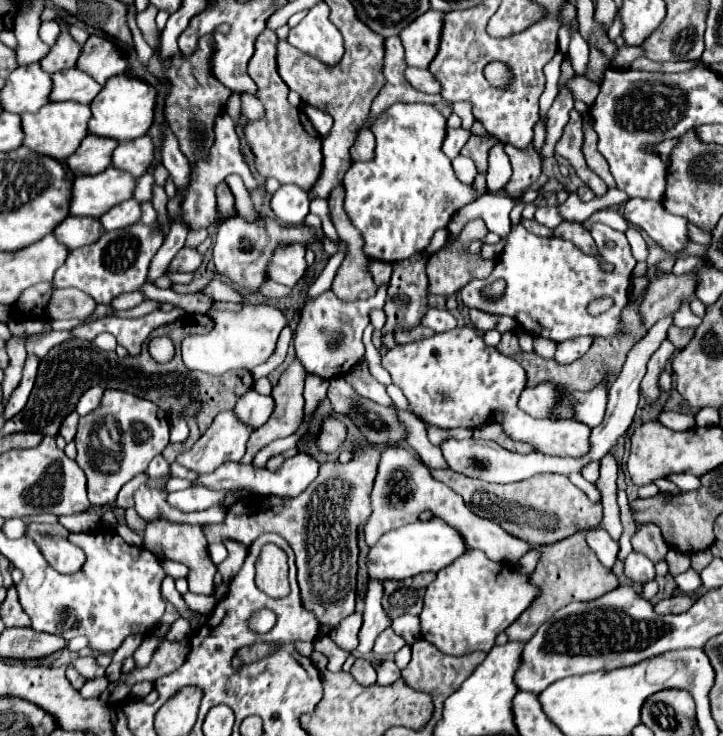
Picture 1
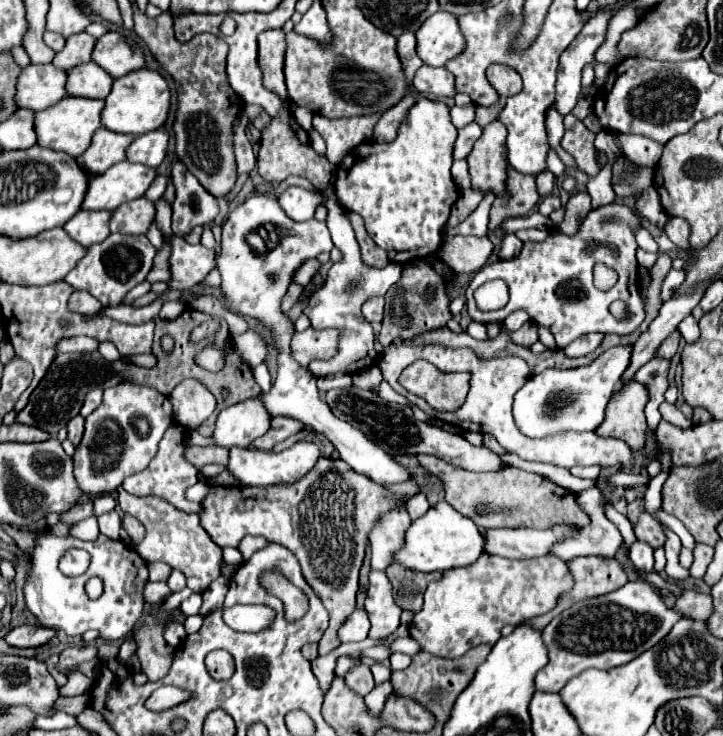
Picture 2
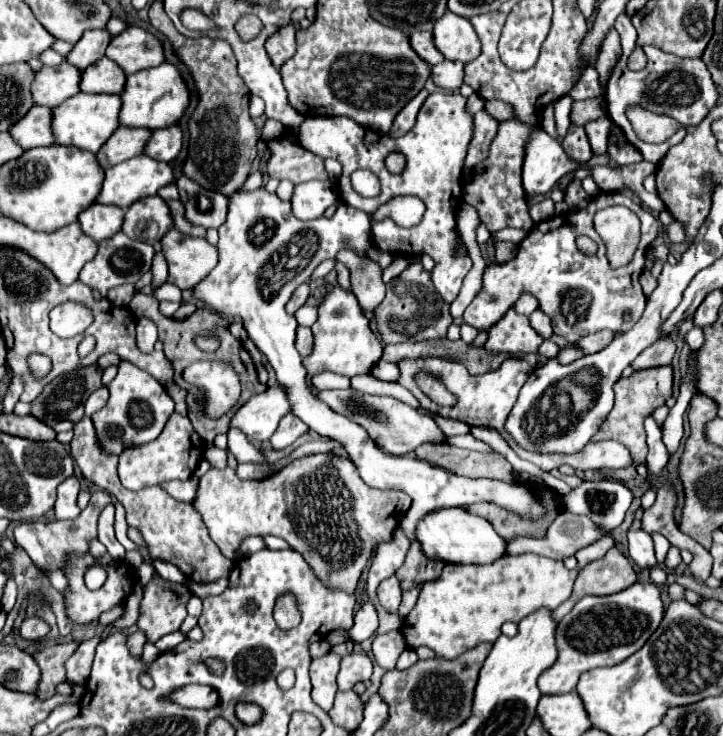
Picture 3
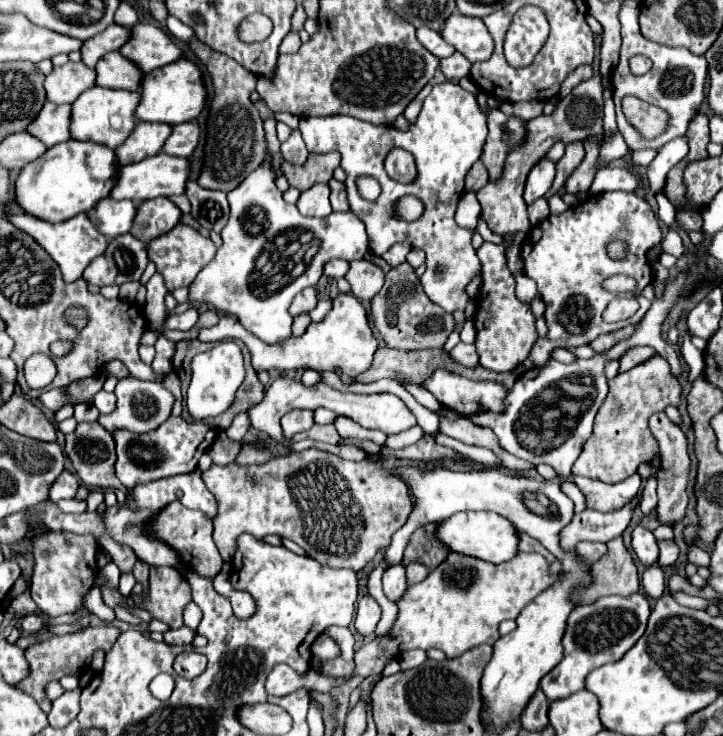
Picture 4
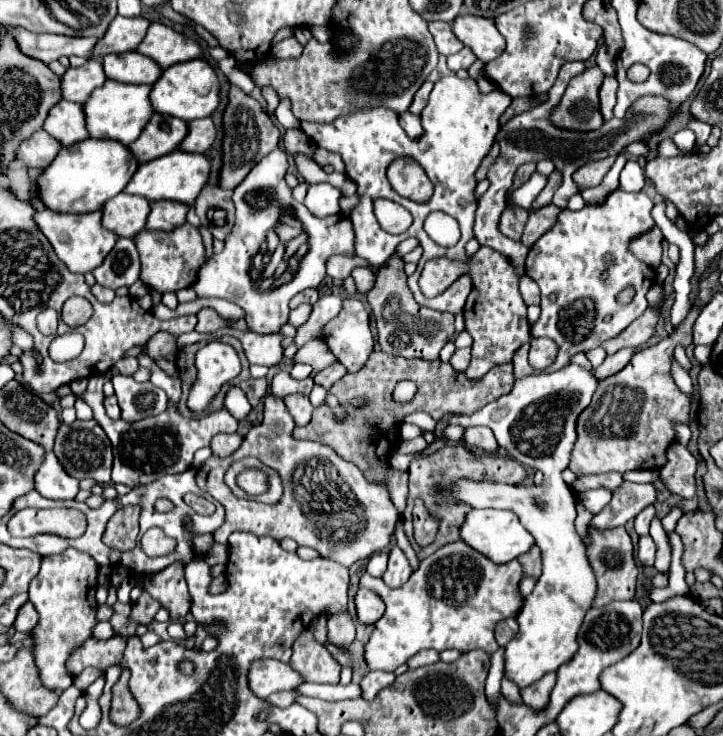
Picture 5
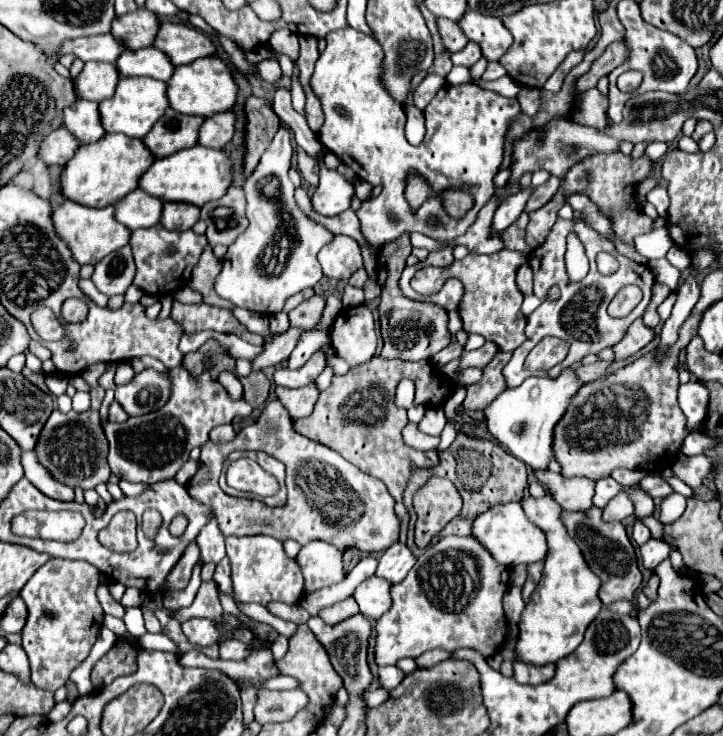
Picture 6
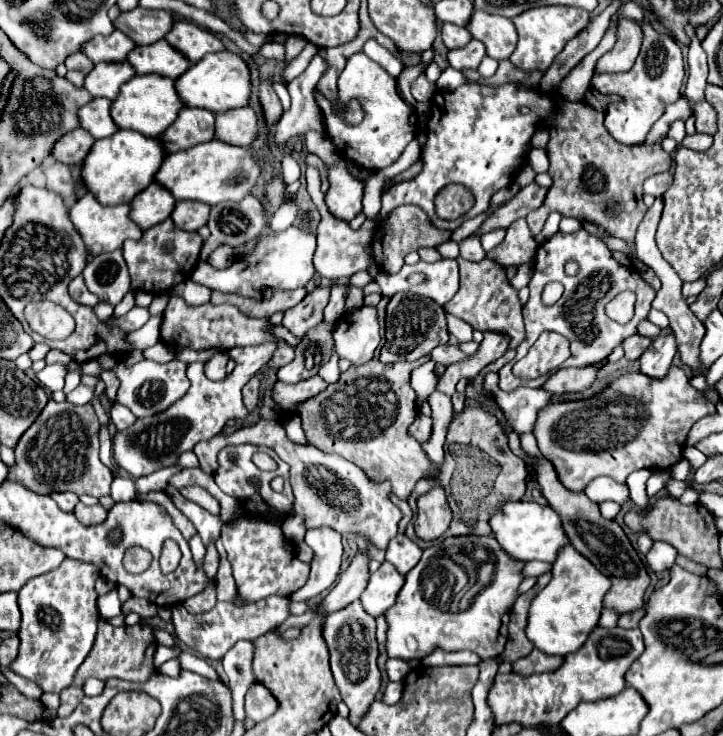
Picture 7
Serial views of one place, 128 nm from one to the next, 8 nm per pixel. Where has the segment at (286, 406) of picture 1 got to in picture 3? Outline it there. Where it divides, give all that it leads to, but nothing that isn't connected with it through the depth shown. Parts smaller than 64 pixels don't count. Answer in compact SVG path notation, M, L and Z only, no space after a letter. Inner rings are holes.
M298 326L298 332L296 332L296 350L300 352L300 356L308 356L314 348L314 336L312 336L312 330L310 328L304 328L304 326ZM282 418L276 432L270 438L270 444L274 450L282 450L290 446L298 436L302 436L308 430L308 426L298 418Z

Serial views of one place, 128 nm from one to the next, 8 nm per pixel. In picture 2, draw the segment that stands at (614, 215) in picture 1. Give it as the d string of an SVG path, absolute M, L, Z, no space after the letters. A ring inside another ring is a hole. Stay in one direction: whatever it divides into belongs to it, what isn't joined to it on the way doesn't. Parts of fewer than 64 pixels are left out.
M646 228L634 230L634 236L636 236L636 242L640 248L644 248L646 252L658 252L658 244L654 242L654 238L650 236L650 232Z

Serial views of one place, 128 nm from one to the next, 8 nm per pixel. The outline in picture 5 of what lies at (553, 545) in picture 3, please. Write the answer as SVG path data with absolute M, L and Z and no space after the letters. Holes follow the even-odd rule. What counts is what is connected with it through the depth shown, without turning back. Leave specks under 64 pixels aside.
M624 482L614 490L612 500L590 520L590 528L594 530L610 530L618 526L626 526L628 520L634 520L638 512L652 504L656 498L656 490L652 484L632 484Z

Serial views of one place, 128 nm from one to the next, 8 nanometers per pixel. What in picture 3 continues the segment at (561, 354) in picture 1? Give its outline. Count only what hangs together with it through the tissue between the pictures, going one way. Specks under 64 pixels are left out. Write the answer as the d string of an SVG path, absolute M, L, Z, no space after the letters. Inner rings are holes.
M602 330L602 332L596 332L596 334L584 336L584 340L578 340L578 342L576 342L576 346L578 346L584 354L594 354L594 352L600 352L602 348L606 348L612 338L614 338L614 332Z

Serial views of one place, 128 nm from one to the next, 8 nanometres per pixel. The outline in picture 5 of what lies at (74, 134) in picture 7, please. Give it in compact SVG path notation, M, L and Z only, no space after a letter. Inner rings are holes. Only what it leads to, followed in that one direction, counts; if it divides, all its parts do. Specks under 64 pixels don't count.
M40 130L20 142L16 158L22 160L28 168L46 168L56 158L58 150L60 144L52 140L52 136L48 136L44 130Z

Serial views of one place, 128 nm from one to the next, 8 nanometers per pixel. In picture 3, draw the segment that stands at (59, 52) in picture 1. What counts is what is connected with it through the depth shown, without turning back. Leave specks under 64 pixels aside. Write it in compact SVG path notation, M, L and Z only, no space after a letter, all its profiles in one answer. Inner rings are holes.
M88 30L84 36L74 44L70 54L66 56L66 62L74 64L76 68L84 70L92 62L96 62L100 56L104 56L104 48L108 46L108 40L112 36L106 30Z

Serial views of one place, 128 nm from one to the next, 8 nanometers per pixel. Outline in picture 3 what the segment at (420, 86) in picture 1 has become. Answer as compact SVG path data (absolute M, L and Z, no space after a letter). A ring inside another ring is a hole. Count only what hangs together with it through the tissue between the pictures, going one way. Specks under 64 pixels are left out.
M444 60L444 62L440 62L440 64L430 68L430 80L440 90L456 92L462 86L462 78L464 78L464 70L462 68L464 68L462 62Z

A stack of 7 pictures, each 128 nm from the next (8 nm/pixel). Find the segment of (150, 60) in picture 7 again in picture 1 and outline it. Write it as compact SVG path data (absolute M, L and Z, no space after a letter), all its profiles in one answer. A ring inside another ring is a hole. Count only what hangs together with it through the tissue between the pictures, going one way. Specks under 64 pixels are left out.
M70 68L52 74L52 92L48 100L50 102L72 100L78 104L90 104L98 92L100 92L100 84L96 84L86 72L80 72L78 68Z

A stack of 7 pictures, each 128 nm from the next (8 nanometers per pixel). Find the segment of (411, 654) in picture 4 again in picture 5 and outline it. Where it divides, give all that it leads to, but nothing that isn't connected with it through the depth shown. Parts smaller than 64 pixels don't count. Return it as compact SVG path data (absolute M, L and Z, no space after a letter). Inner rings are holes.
M422 650L422 652L416 652L412 658L408 658L408 668L420 668L420 666L428 666L428 664L434 664L438 662L438 652L436 650Z

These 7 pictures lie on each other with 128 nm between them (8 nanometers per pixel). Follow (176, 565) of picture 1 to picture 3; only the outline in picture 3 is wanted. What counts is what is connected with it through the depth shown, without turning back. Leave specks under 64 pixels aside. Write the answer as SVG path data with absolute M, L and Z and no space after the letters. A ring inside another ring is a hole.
M144 562L140 568L138 568L138 572L136 572L136 576L138 576L138 582L142 584L142 586L146 586L150 580L152 580L152 576L154 576L154 566L152 564L148 564L148 562Z

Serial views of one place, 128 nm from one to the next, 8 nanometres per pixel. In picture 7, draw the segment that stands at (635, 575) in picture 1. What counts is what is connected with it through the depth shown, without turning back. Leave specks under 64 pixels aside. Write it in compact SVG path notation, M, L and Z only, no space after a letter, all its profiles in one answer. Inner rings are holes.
M654 542L654 546L646 554L646 560L648 560L648 566L654 572L662 572L662 570L668 570L674 564L676 550L668 542Z

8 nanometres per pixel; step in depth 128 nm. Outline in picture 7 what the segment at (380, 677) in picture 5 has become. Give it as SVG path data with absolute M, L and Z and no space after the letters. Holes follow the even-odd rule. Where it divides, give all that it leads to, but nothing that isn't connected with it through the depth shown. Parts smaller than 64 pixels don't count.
M388 660L386 662L386 674L390 681L402 682L408 672L410 672L410 666L404 660Z

